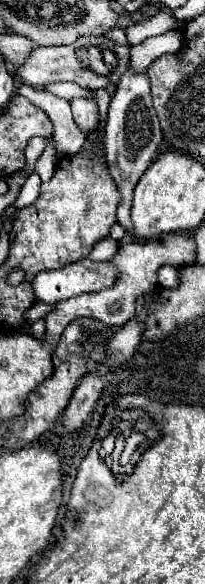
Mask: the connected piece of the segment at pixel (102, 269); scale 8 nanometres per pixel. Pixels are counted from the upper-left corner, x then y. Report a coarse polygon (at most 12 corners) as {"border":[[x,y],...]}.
{"border":[[76,261],[34,279],[38,301],[58,303],[116,283],[108,261]]}

